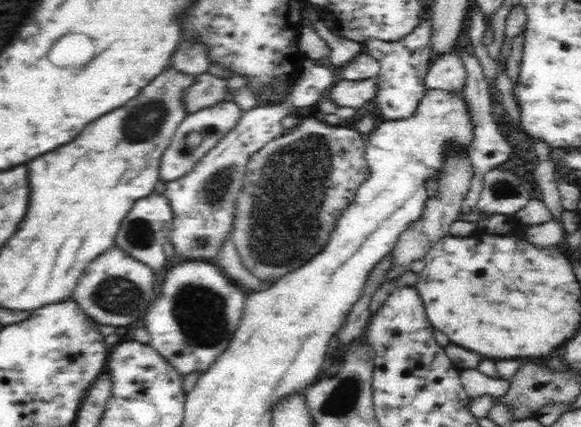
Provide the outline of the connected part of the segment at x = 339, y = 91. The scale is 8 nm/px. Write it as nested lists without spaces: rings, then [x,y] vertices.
[[[370,78],[364,81],[346,81],[342,80],[330,87],[323,97],[330,97],[336,106],[346,106],[358,108],[358,105],[368,103],[374,99],[379,87],[379,79]]]

